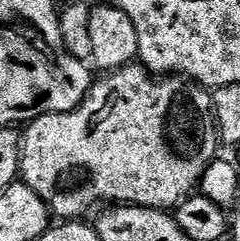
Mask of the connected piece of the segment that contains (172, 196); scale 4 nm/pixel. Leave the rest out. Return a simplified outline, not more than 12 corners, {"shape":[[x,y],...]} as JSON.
{"shape":[[142,64],[21,134],[59,220],[174,211],[220,153],[208,87]]}

